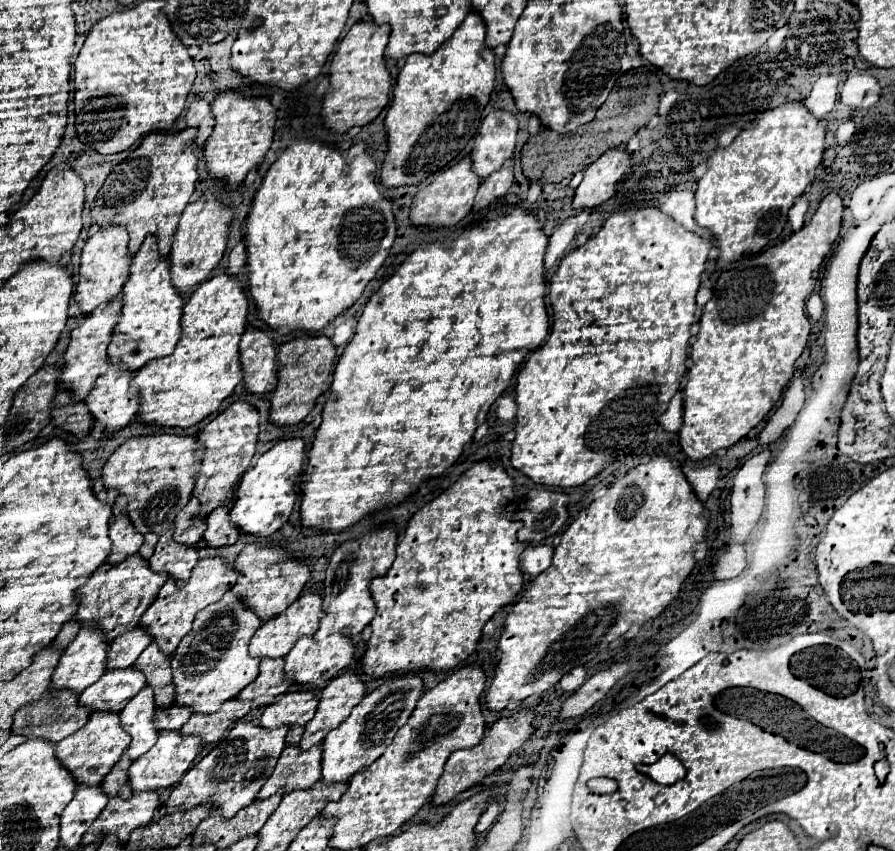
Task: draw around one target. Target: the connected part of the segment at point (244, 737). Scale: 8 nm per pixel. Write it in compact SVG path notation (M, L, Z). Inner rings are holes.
M238 720L232 730L228 730L226 738L220 740L194 768L190 768L184 778L172 788L170 798L166 800L168 810L188 810L198 804L214 804L214 808L222 808L222 814L232 818L240 808L252 804L268 780L272 770L280 758L284 748L288 728L264 728L252 722Z

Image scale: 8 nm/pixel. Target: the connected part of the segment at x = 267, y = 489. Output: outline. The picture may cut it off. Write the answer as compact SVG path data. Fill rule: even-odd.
M284 438L278 440L268 452L264 452L258 462L248 468L242 476L242 482L236 490L236 504L232 510L232 520L240 524L242 532L256 536L270 536L280 530L296 504L296 482L304 466L304 440L302 438Z

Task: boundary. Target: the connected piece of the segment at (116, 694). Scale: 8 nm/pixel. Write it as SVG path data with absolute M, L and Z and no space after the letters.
M134 666L122 670L106 670L98 682L80 694L80 704L96 712L120 712L140 688L146 686L144 672Z

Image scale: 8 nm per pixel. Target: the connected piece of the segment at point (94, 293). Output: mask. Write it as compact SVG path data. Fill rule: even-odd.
M110 224L108 228L100 228L94 236L88 238L82 250L80 262L80 278L76 286L76 302L80 304L82 312L88 314L92 308L112 300L116 294L122 292L128 276L130 276L132 254L128 250L128 230L122 224Z

